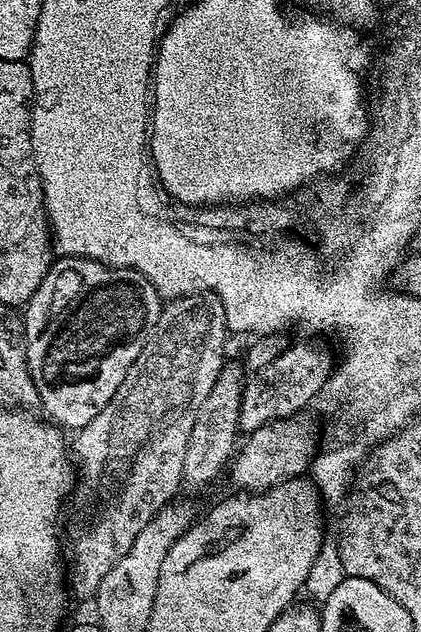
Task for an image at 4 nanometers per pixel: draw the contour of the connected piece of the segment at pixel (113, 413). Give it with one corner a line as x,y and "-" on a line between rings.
200,292
172,297
159,314
155,330
141,356
137,356
133,368
129,368
125,380
121,380
121,388
117,388
113,400
109,400
109,404
93,416
91,423
74,435
77,485
73,498
87,505
87,511
75,522
79,531
71,542
71,558
75,563
69,566
69,590
74,597
76,594
79,598
94,599
103,577
125,556
125,552
129,552
129,548
133,548
133,540
145,524
149,524
161,507
178,495
175,493
179,486
184,485
189,432
193,432
193,420
197,420
197,412
201,412
209,388
217,384
217,376
225,364
223,349
227,346
227,337
225,308
217,295

